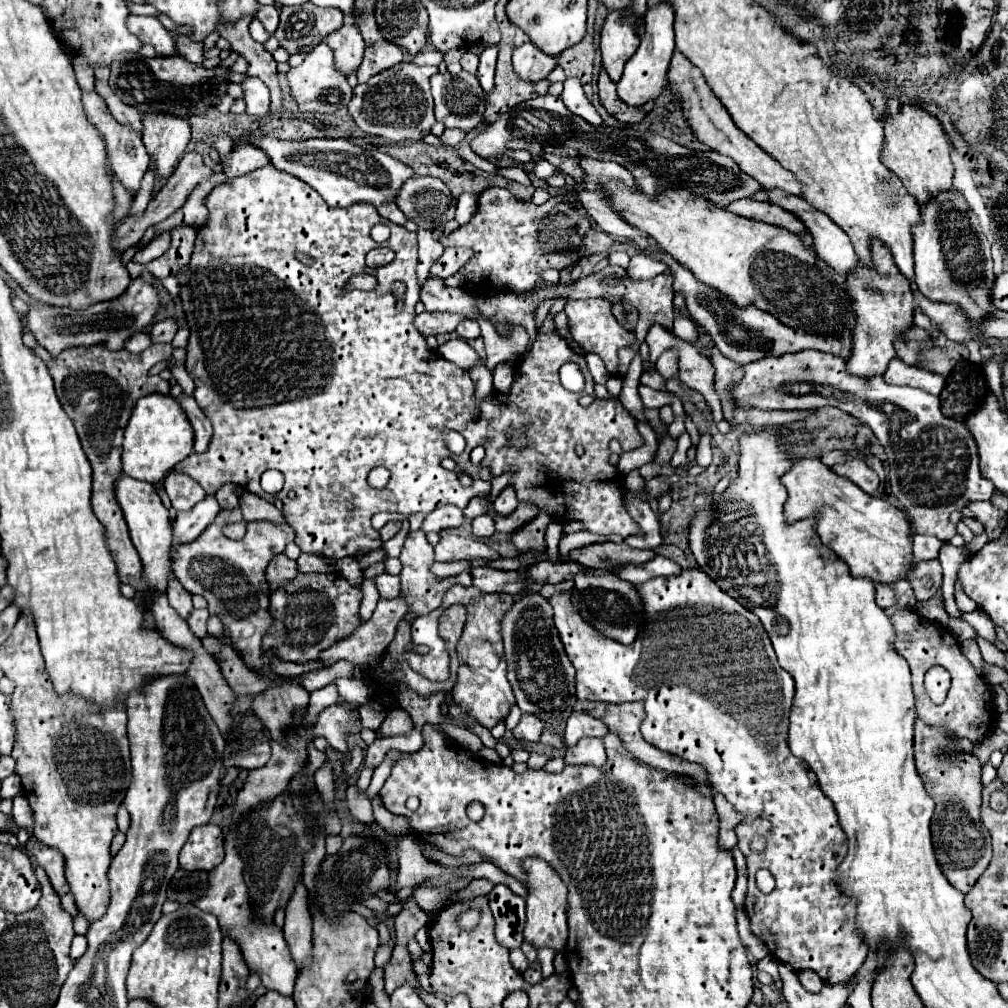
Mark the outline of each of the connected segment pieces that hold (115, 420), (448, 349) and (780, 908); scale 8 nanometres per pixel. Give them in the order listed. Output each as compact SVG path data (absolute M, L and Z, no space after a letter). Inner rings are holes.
M170 343L152 345L140 355L134 355L126 349L122 351L110 351L102 345L94 345L88 349L66 349L56 359L46 363L54 385L58 399L66 413L72 417L74 427L78 431L80 443L84 447L84 453L92 465L92 509L100 523L106 529L108 547L114 555L114 561L118 565L118 575L122 583L128 583L132 587L142 585L142 561L138 551L134 549L126 521L122 519L122 509L118 507L114 499L114 475L122 473L120 453L122 453L122 439L124 439L124 427L132 415L132 409L140 397L146 397L150 393L168 395L170 393L170 381L164 381L158 375L158 365L164 365L162 361L172 359L174 347Z
M450 339L450 341L446 341L444 345L438 347L438 353L444 359L452 361L454 365L458 365L460 369L464 369L464 371L470 371L476 363L480 363L478 353L464 339Z
M686 569L676 577L650 579L650 583L636 585L636 589L642 595L650 623L628 647L594 631L594 627L574 611L570 591L550 597L554 623L562 635L566 653L576 667L578 699L644 703L646 717L640 725L642 737L662 751L698 761L708 771L712 787L742 815L742 821L734 831L738 847L748 861L746 913L754 935L764 941L774 959L790 965L794 971L812 969L826 983L848 979L862 967L868 951L862 947L858 935L854 935L854 903L834 887L834 867L846 853L846 837L842 835L842 827L838 827L838 815L830 799L826 799L818 787L814 771L806 761L794 757L786 743L794 679L778 665L760 619L722 591L704 571ZM754 835L766 839L766 849L760 853L750 849ZM762 867L776 879L776 889L768 895L762 893L754 881L754 873Z

